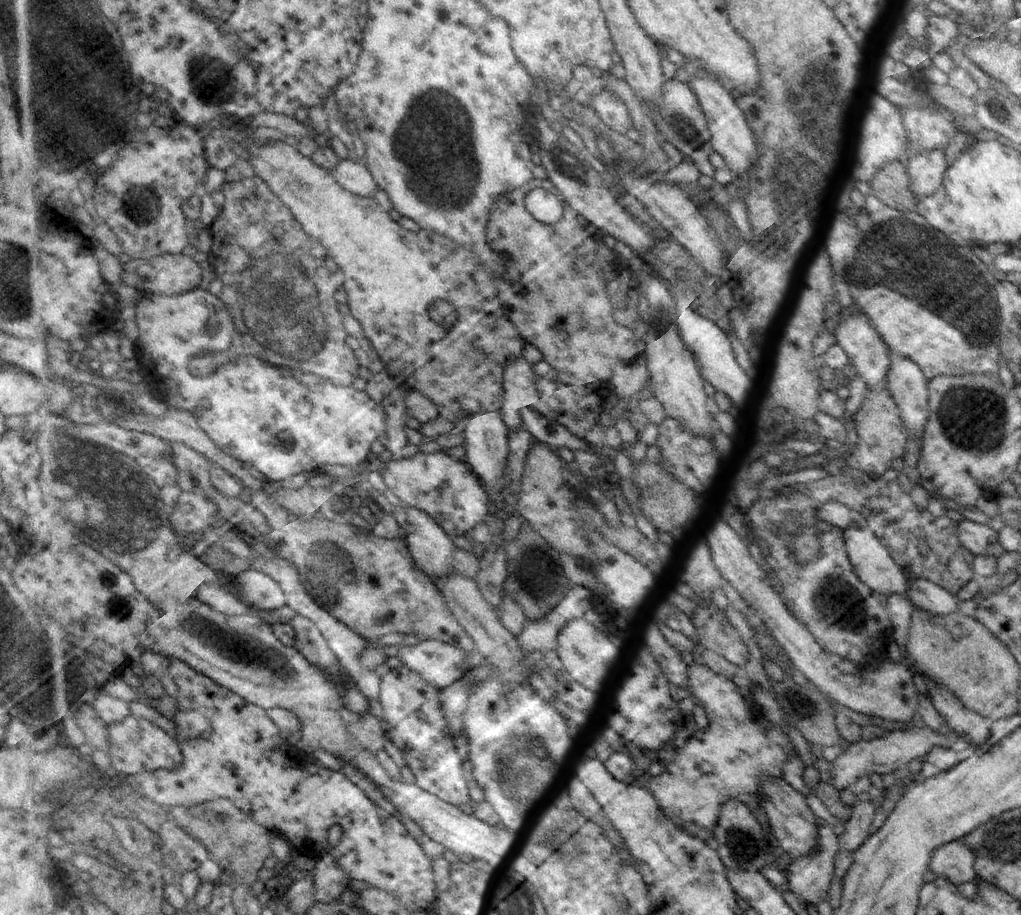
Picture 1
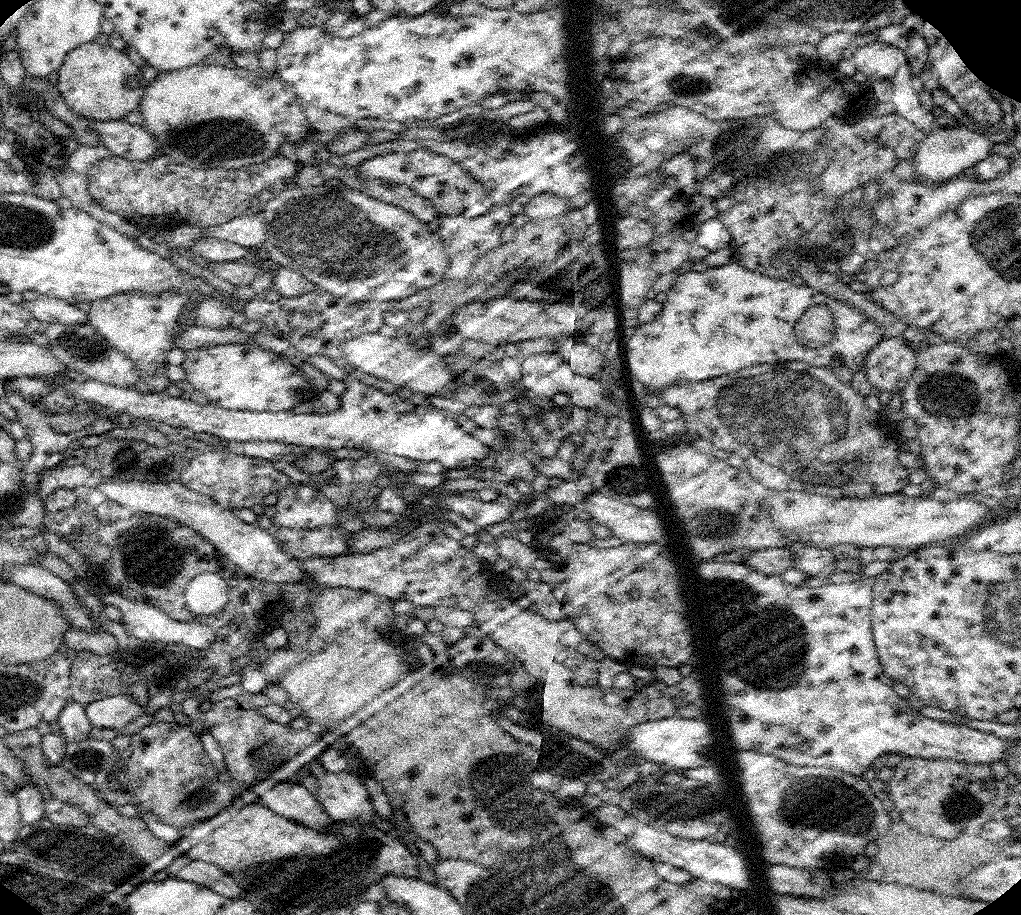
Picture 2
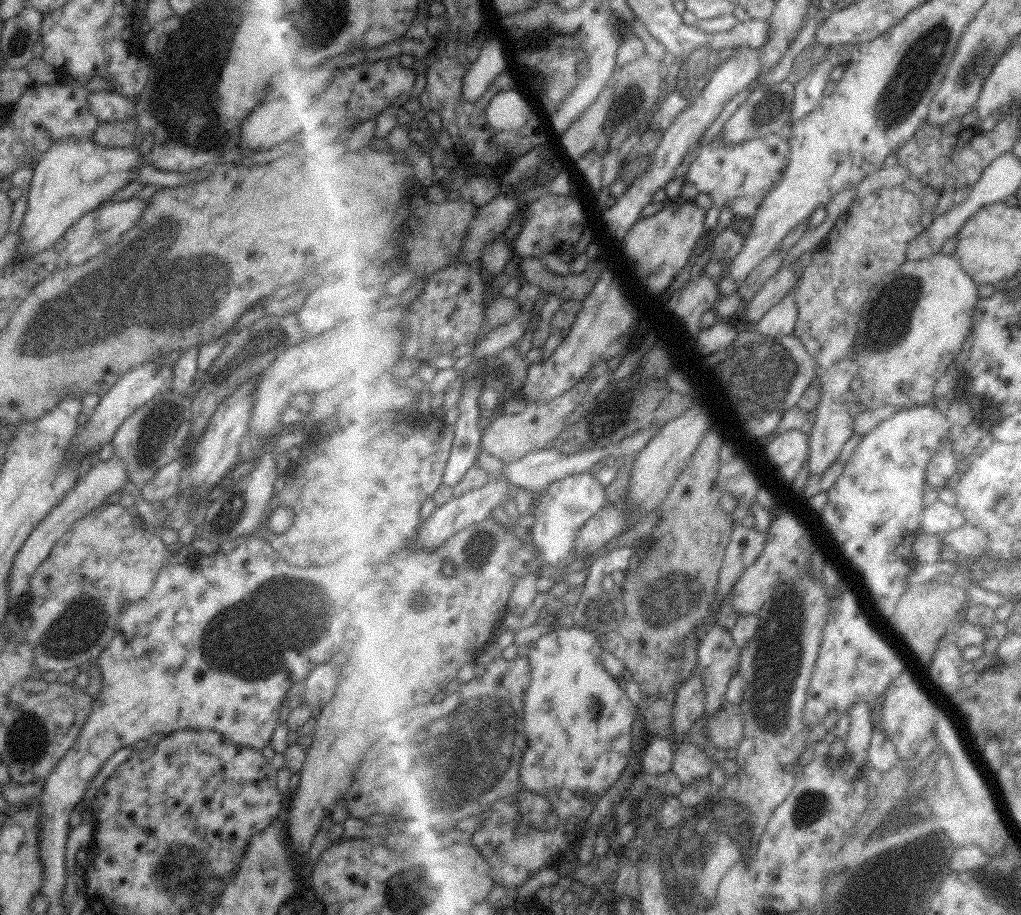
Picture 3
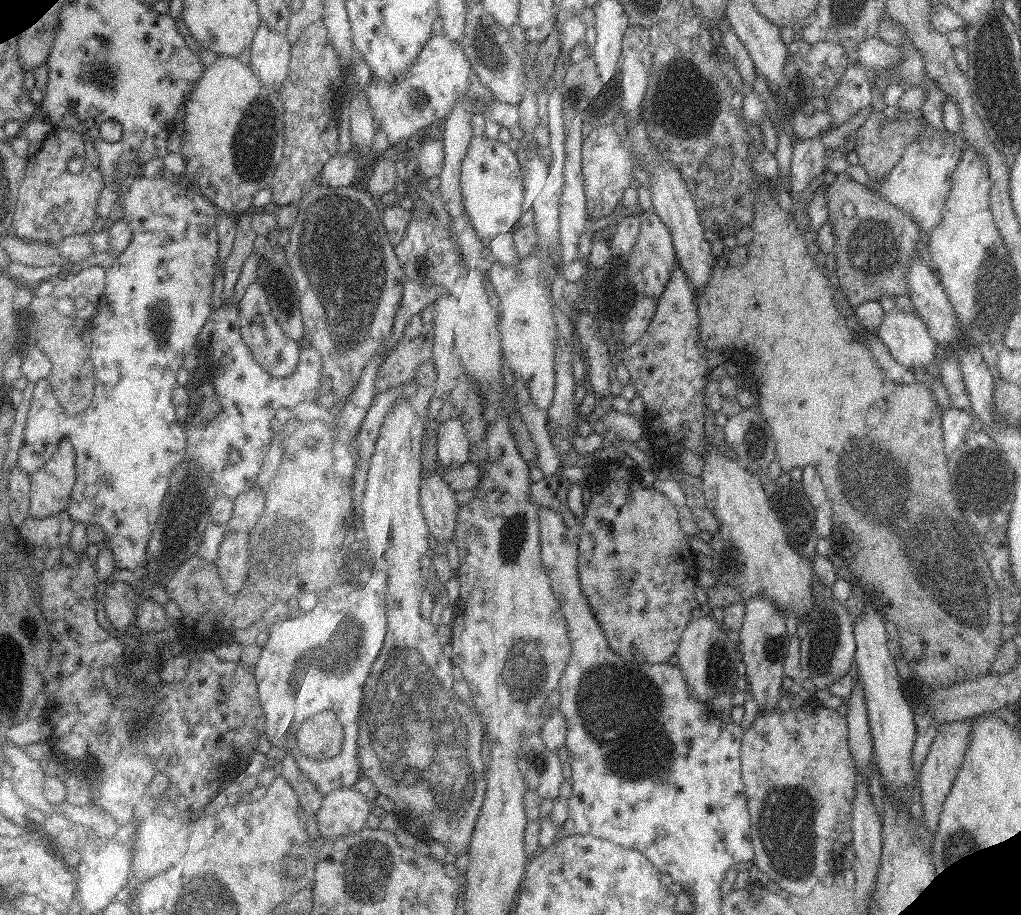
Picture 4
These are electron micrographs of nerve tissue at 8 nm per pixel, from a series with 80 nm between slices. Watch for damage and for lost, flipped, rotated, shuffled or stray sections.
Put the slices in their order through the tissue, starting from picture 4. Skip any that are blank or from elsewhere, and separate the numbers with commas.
4, 2, 3, 1

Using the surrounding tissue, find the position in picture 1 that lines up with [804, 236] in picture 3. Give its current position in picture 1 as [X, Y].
[600, 833]

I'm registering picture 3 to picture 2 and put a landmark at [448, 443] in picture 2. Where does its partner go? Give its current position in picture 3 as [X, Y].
[561, 376]

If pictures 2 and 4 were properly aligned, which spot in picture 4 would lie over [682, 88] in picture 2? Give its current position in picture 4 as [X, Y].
[82, 612]

